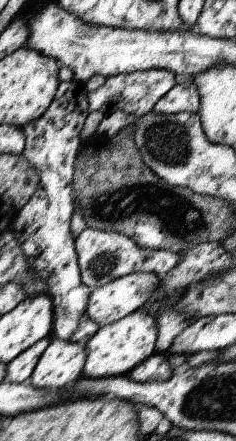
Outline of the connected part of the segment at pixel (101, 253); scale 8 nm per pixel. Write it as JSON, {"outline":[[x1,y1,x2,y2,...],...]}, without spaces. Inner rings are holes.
{"outline":[[85,228,75,239,77,262,84,287,91,290,134,272,155,273,161,280,177,262,179,255,170,250,141,248,131,237,118,232]]}

